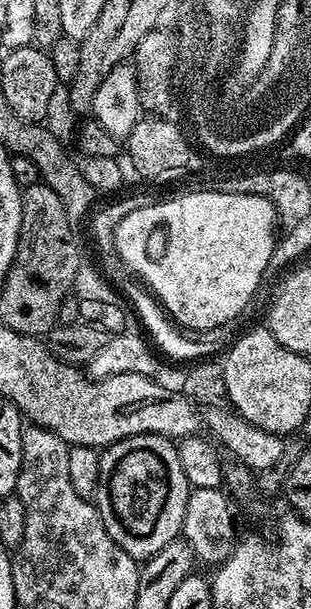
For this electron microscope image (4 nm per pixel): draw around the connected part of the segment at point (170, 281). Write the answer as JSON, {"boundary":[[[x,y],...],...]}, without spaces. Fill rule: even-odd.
{"boundary":[[[212,187],[198,189],[195,193],[182,193],[167,201],[157,201],[121,219],[113,234],[113,252],[183,330],[207,331],[229,326],[233,317],[245,311],[262,276],[270,269],[269,260],[272,259],[276,244],[276,234],[270,230],[276,225],[274,204],[260,195],[221,193]],[[161,225],[166,228],[166,253],[149,257],[142,246],[142,237],[148,236],[150,229],[158,229]]]}

